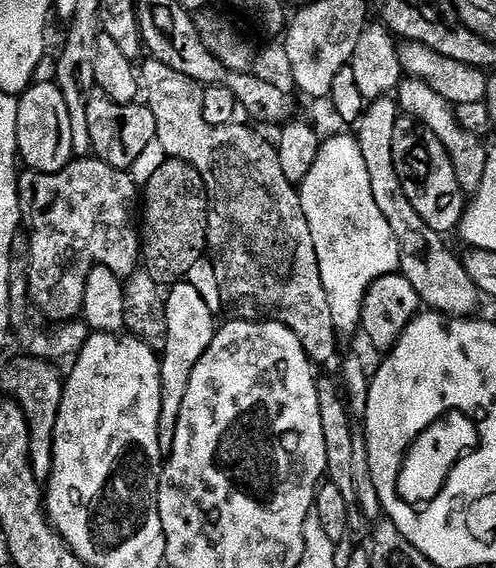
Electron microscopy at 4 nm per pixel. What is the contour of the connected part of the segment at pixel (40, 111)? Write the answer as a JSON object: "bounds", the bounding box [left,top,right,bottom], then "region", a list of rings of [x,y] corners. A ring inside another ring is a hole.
{"bounds":[16,82,73,175],"region":[[[33,82],[32,86],[19,96],[18,137],[16,150],[21,164],[29,171],[53,175],[73,162],[71,147],[70,114],[66,100],[55,82]]]}

